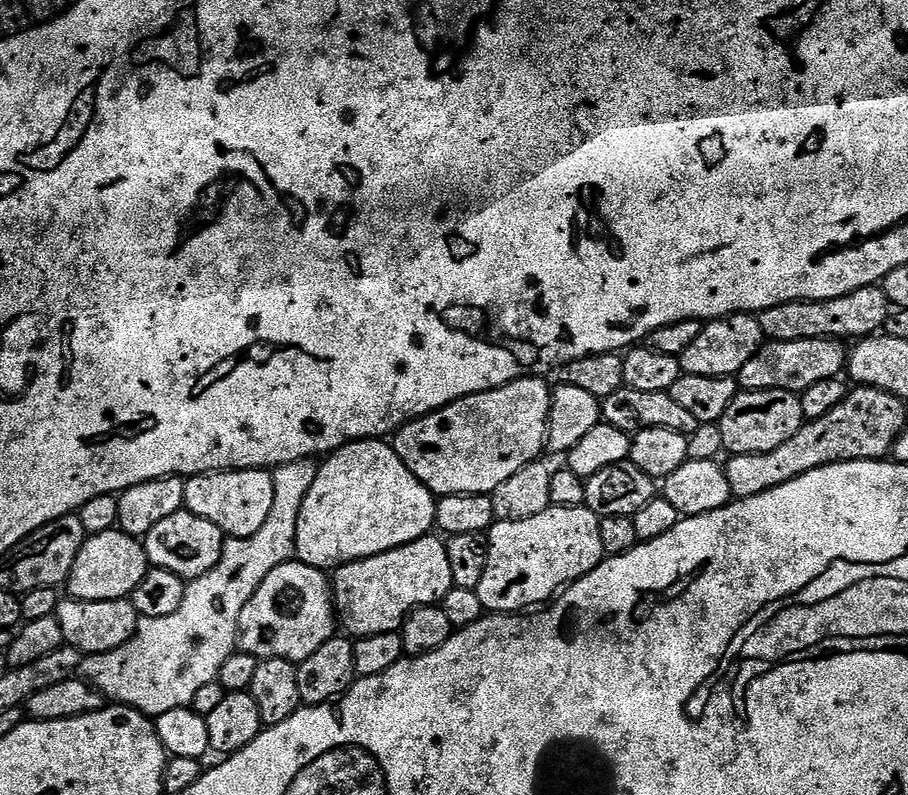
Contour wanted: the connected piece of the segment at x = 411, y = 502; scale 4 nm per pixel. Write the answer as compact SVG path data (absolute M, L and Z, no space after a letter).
M380 438L356 440L336 449L317 467L314 486L310 486L310 494L306 494L298 514L295 559L321 570L335 570L343 564L406 546L433 531L436 502L434 493L398 458L391 443Z

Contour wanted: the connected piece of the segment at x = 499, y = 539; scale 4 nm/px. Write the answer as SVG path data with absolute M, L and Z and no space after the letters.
M550 507L542 510L542 514L534 514L534 518L522 518L522 522L497 520L488 529L486 539L488 542L486 574L482 574L482 582L478 582L475 590L478 598L482 598L482 606L488 614L520 614L525 610L547 605L557 593L575 580L590 574L590 570L594 570L600 565L600 561L605 559L600 517L586 507Z

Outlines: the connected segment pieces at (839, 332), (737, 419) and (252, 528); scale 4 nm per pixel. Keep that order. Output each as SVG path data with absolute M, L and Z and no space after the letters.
M883 287L854 290L842 298L829 300L795 300L768 308L758 319L769 341L798 342L806 338L831 338L841 342L877 335L883 329L890 305Z
M758 390L757 392L737 391L734 402L726 406L726 414L720 419L722 442L731 455L762 454L782 446L806 421L802 414L799 395L786 390Z
M234 468L231 472L207 472L190 476L184 480L184 508L190 514L198 514L198 518L206 518L206 522L214 522L225 537L241 540L250 538L250 534L258 534L270 514L270 506L274 506L274 482L272 472L262 468Z

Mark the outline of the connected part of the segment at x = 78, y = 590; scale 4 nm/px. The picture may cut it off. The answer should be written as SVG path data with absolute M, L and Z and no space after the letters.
M119 530L89 536L82 550L78 550L74 570L68 575L67 595L73 600L122 600L131 597L149 567L148 555L137 537L127 536Z

